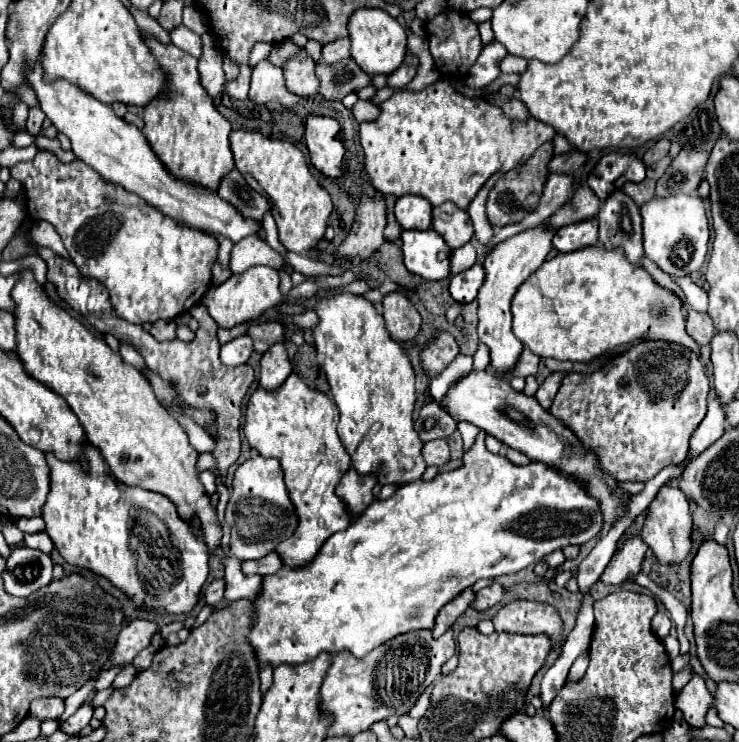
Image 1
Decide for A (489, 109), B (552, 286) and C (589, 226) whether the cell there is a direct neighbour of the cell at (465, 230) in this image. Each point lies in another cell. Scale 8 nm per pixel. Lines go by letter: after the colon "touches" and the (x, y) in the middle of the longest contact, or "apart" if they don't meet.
A: touches (451, 202)
B: apart
C: apart

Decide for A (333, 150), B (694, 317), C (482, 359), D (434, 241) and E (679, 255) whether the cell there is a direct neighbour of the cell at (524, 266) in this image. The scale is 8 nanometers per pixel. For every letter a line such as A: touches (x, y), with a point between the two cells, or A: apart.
A: apart
B: apart
C: touches (488, 352)
D: apart
E: apart

